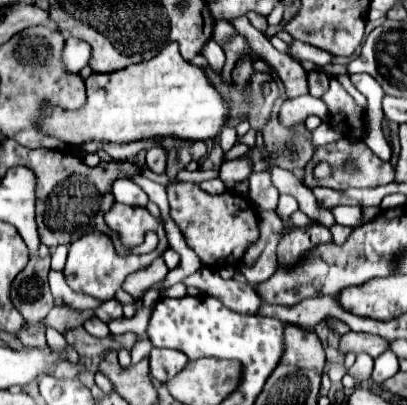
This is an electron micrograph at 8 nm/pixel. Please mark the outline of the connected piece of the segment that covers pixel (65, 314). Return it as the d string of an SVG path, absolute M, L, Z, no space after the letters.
M56 304L46 318L42 318L44 328L56 328L60 334L66 334L68 330L74 330L82 326L88 318L94 316L94 310L72 310L72 308L62 308L62 304Z

